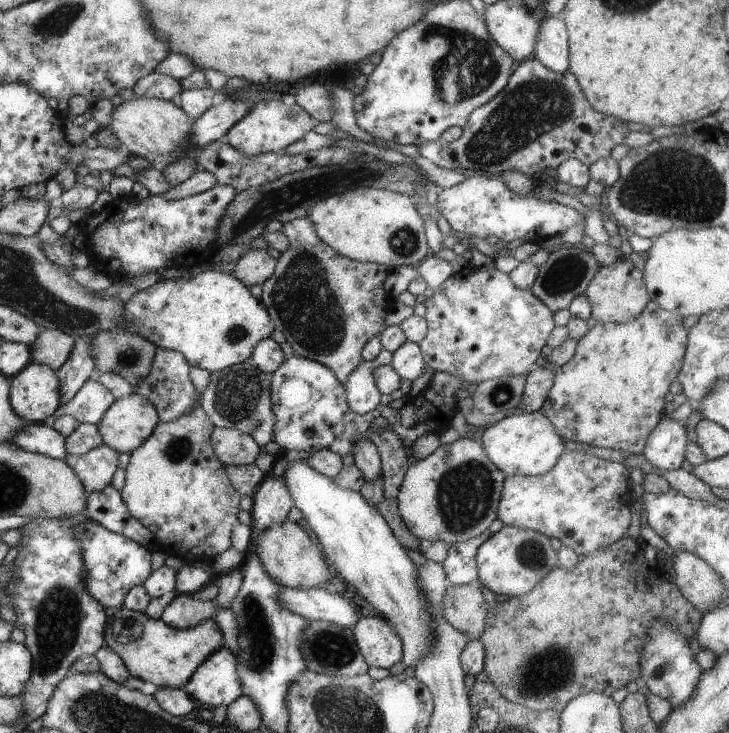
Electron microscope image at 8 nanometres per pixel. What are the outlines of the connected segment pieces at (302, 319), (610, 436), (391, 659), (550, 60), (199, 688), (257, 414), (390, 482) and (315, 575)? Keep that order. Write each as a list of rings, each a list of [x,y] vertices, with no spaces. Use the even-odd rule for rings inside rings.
[[[300,217],[297,219],[289,220],[288,222],[283,223],[283,233],[288,237],[289,247],[288,250],[285,250],[281,253],[280,257],[277,259],[277,263],[272,273],[272,276],[268,280],[265,280],[262,284],[261,292],[261,303],[266,307],[270,318],[276,328],[280,332],[284,333],[286,340],[292,345],[294,352],[299,357],[304,357],[328,368],[332,369],[332,372],[338,377],[338,380],[344,384],[346,379],[349,378],[349,374],[362,362],[363,358],[361,357],[363,344],[366,344],[367,340],[370,340],[370,337],[380,336],[381,332],[385,329],[384,327],[384,318],[385,316],[394,308],[396,302],[395,299],[384,292],[384,281],[389,273],[389,269],[386,265],[381,265],[378,263],[367,263],[367,262],[358,262],[346,258],[345,256],[339,255],[337,252],[334,252],[332,248],[328,247],[326,243],[316,234],[314,230],[314,223],[306,217]]]
[[[651,300],[634,320],[596,323],[579,338],[574,356],[566,364],[555,368],[555,383],[542,405],[542,414],[550,419],[566,441],[624,450],[631,455],[642,454],[649,434],[665,414],[664,396],[668,394],[670,384],[677,378],[684,362],[690,329],[682,325],[683,318]]]
[[[362,617],[352,629],[358,648],[370,667],[385,669],[400,662],[403,644],[386,618]]]
[[[548,15],[539,24],[532,56],[557,73],[569,70],[568,31],[562,17]]]
[[[220,647],[194,669],[182,689],[191,696],[198,708],[213,710],[218,706],[228,706],[243,695],[237,656],[226,647]]]
[[[248,358],[243,363],[214,371],[201,394],[201,405],[216,427],[236,429],[250,435],[260,446],[274,440],[274,414],[271,401],[271,375],[260,370]]]
[[[370,428],[368,437],[378,447],[381,456],[384,498],[396,499],[410,465],[407,448],[392,428],[380,434]]]
[[[290,519],[271,524],[253,540],[253,549],[262,561],[264,570],[283,587],[311,589],[312,587],[328,586],[330,570],[327,559],[304,528]]]

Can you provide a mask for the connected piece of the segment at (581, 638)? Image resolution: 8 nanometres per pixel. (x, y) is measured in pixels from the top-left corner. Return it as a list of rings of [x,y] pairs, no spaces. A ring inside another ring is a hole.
[[[627,534],[609,547],[598,549],[592,555],[586,555],[579,559],[579,563],[572,570],[564,570],[558,564],[540,581],[534,588],[527,593],[517,597],[502,598],[498,601],[498,608],[490,610],[485,618],[485,629],[481,634],[481,641],[485,646],[485,668],[489,679],[498,688],[500,694],[513,703],[518,703],[530,708],[533,711],[545,711],[554,709],[561,713],[569,700],[575,696],[590,691],[603,692],[605,695],[611,694],[627,686],[632,681],[639,681],[641,673],[641,652],[643,642],[647,635],[647,628],[653,623],[654,619],[662,617],[665,621],[672,623],[679,631],[691,642],[694,632],[698,632],[703,615],[686,597],[680,592],[675,583],[667,581],[658,571],[655,564],[652,564],[644,557],[644,544],[640,538],[627,538]]]

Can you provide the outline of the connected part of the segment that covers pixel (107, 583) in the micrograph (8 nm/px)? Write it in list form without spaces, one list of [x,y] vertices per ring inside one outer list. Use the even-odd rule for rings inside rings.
[[[87,519],[76,526],[75,536],[78,539],[83,556],[83,579],[87,591],[104,608],[121,609],[127,592],[134,585],[143,585],[153,573],[151,552],[127,536],[109,531],[99,522]]]

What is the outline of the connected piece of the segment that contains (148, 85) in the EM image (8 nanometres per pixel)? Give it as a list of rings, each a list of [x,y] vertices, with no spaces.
[[[152,72],[138,80],[133,90],[138,98],[146,97],[170,101],[176,94],[181,94],[183,86],[174,77]]]

